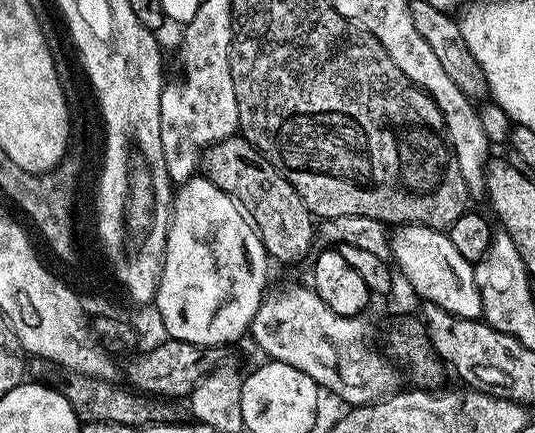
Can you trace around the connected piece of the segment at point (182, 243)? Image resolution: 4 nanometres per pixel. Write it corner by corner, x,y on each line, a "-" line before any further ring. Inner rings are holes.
196,175
182,182
174,190
171,203
171,225
167,229
167,250
163,252
163,274
159,277
159,290
155,292
154,308
159,308
159,317
163,320
163,329
168,338
172,341
184,341
194,345
206,345
208,347
227,347
230,341
238,342
240,338
248,332
251,320
258,311
260,303
263,301
264,294
269,289
267,284
267,265
269,258
265,247
259,238
259,232
254,225
247,220
242,209
236,205
235,201
225,195
225,191
218,189
207,177

